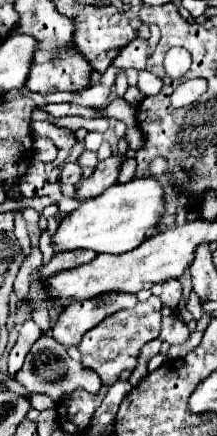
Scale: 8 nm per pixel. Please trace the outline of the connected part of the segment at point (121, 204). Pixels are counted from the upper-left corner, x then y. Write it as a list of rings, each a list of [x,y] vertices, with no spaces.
[[[134,178],[126,184],[114,184],[100,196],[82,202],[70,212],[52,236],[52,248],[56,254],[72,250],[94,250],[102,254],[122,254],[134,250],[142,240],[154,234],[154,226],[164,210],[162,184],[154,178]]]

